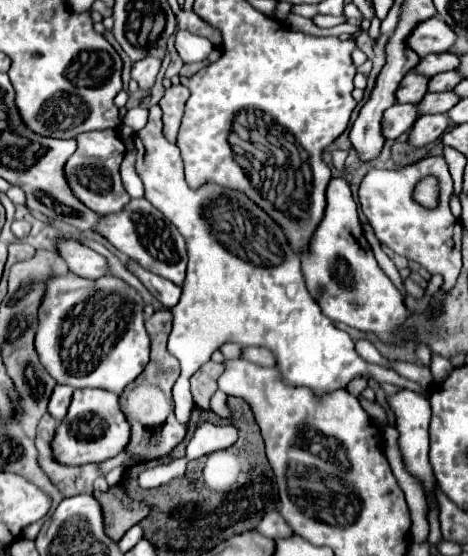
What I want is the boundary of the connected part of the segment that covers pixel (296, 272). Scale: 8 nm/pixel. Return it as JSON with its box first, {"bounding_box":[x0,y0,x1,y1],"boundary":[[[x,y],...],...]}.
{"bounding_box":[134,104,430,428],"boundary":[[[158,104],[148,108],[148,124],[134,134],[134,146],[138,150],[136,170],[144,182],[144,196],[180,230],[186,238],[188,248],[188,270],[182,284],[182,298],[178,306],[172,308],[174,326],[168,340],[168,350],[178,358],[182,374],[174,384],[174,404],[176,420],[188,428],[190,414],[194,410],[194,400],[190,394],[190,376],[210,360],[210,354],[216,352],[224,342],[238,342],[242,346],[264,346],[270,348],[278,360],[278,368],[290,386],[310,386],[316,394],[334,392],[346,388],[354,376],[374,376],[381,383],[398,384],[419,394],[429,396],[430,388],[399,376],[394,370],[364,362],[354,350],[352,338],[338,330],[330,318],[320,312],[320,306],[306,290],[300,256],[286,242],[282,228],[246,194],[240,190],[230,190],[218,184],[204,184],[192,190],[184,180],[184,164],[180,158],[180,148],[170,144],[162,134],[162,110]]]}

